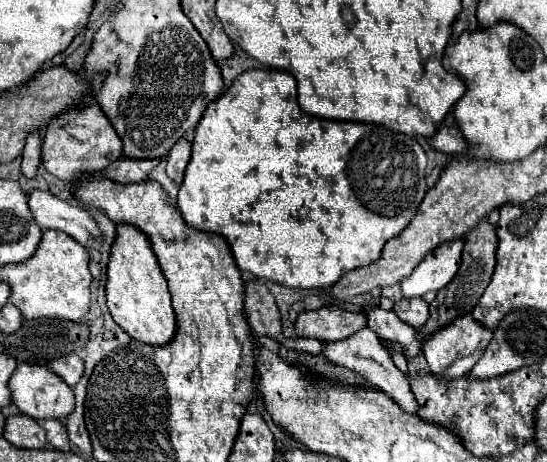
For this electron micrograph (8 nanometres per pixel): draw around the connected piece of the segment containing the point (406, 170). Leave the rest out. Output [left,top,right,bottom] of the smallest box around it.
[177,68,427,290]

